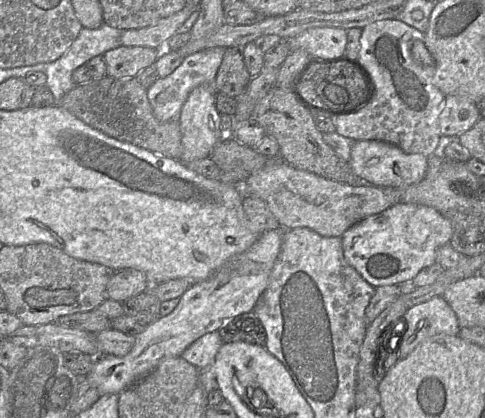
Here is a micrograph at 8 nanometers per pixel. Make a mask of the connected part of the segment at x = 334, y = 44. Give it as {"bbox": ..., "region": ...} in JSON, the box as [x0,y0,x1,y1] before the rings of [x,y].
{"bbox":[284,27,347,58],"region":[[[338,27],[310,28],[284,40],[291,50],[303,49],[311,58],[343,57],[347,45],[347,30]]]}

